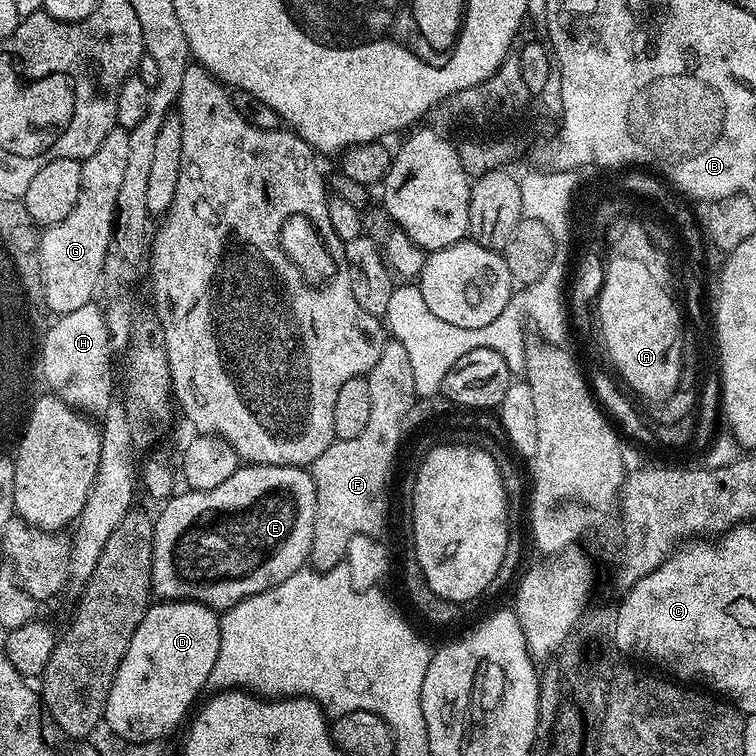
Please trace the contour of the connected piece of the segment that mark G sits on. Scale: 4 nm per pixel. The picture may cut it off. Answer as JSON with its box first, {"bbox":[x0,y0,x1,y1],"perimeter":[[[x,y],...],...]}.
{"bbox":[43,126,130,311],"perimeter":[[[117,126],[111,134],[82,161],[82,186],[78,202],[70,210],[69,220],[52,229],[44,238],[43,259],[45,284],[52,308],[74,311],[93,303],[100,286],[102,262],[112,241],[112,224],[116,221],[116,203],[122,177],[126,174],[126,161],[130,155],[130,138],[125,129]]]}

